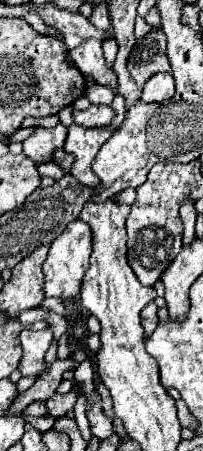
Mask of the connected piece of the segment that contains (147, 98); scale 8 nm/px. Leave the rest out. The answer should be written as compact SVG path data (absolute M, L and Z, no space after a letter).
M155 74L143 84L143 94L141 102L163 102L169 100L175 92L175 80L173 76L167 74Z

